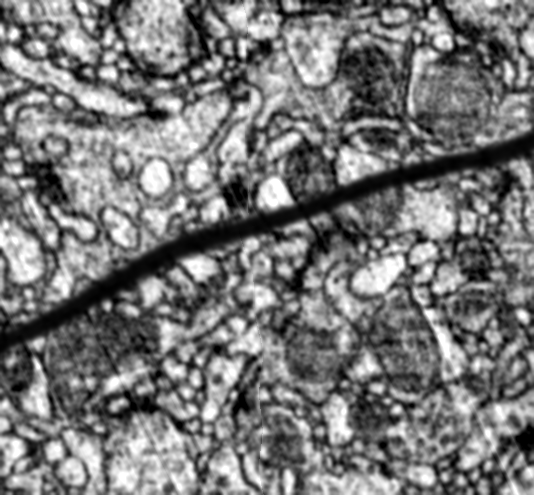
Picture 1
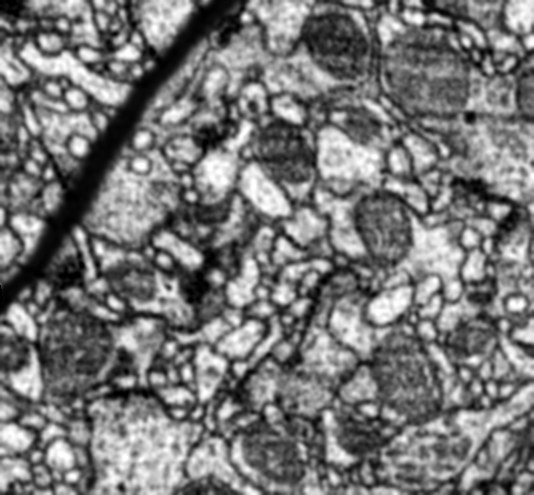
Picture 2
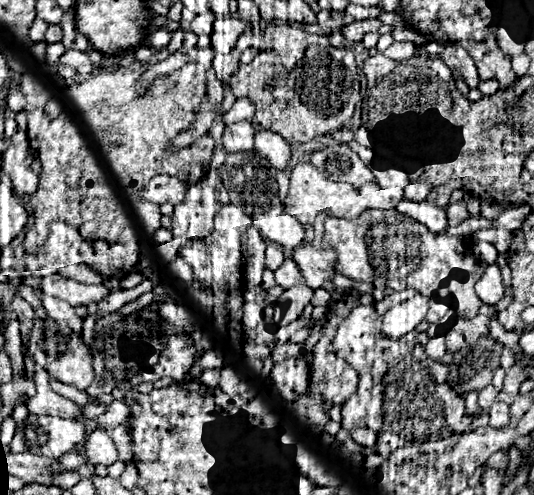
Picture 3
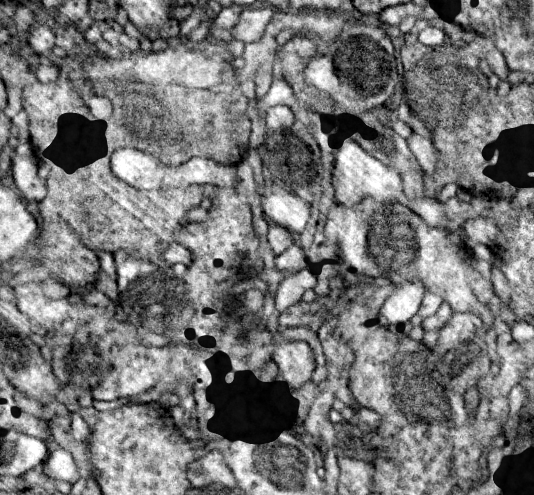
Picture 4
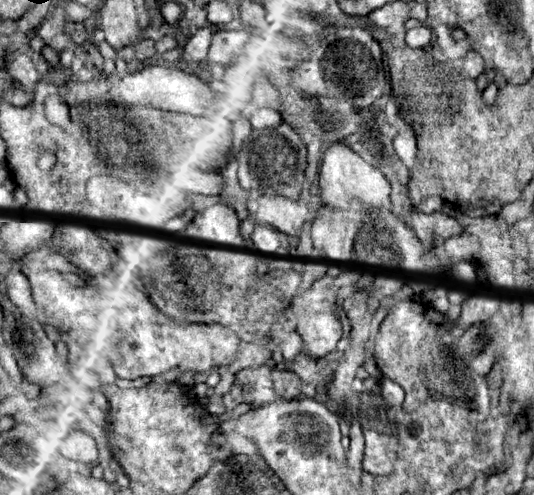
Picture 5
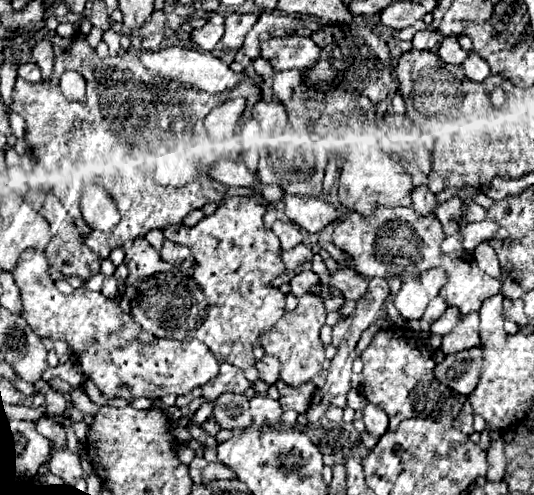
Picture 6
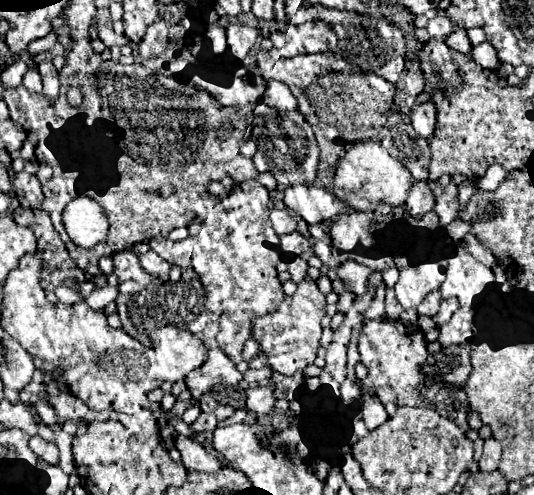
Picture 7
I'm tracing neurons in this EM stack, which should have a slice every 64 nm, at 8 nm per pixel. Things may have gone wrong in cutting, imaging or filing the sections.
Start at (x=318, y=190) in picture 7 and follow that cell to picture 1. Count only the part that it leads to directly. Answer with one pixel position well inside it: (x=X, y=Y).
(x=273, y=201)

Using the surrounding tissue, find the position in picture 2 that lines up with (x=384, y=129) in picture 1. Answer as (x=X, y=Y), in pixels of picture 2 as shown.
(x=359, y=106)

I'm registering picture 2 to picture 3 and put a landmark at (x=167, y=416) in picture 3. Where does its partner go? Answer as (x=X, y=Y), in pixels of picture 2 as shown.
(x=119, y=425)

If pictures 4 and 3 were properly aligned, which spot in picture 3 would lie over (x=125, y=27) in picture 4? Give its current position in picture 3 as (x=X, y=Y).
(x=85, y=47)

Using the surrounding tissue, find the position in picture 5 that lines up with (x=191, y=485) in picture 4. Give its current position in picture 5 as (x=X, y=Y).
(x=215, y=460)

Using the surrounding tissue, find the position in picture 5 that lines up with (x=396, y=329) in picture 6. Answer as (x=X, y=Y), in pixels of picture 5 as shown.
(x=413, y=301)

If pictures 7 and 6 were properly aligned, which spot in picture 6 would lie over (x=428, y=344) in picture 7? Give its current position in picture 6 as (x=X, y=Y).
(x=432, y=354)

